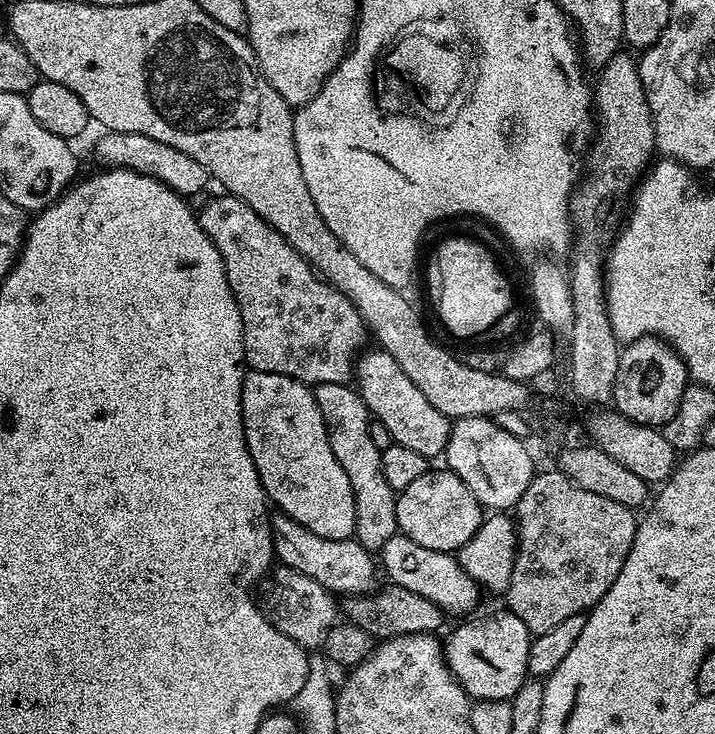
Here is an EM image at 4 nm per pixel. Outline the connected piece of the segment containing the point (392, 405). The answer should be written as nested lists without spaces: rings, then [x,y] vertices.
[[[375,351],[365,360],[363,357],[354,368],[354,384],[363,396],[368,411],[384,423],[386,430],[390,430],[395,443],[429,458],[443,457],[444,447],[448,445],[452,434],[453,421],[430,406],[426,394],[422,394],[422,390],[418,390],[418,386],[406,378],[402,366],[398,366],[398,362],[394,362],[388,352]]]

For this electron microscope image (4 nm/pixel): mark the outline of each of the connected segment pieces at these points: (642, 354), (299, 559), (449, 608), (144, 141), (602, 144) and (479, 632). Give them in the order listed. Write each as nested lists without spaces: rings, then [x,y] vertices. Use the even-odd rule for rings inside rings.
[[[643,336],[631,341],[621,351],[611,403],[615,411],[621,412],[626,418],[651,428],[660,428],[670,422],[670,418],[674,418],[680,409],[684,389],[689,383],[688,367],[682,357],[659,336]]]
[[[283,514],[273,515],[270,523],[272,550],[275,559],[283,567],[298,570],[298,574],[306,574],[306,578],[314,578],[314,582],[318,582],[329,592],[339,594],[344,598],[363,596],[371,593],[377,587],[377,561],[374,559],[373,553],[367,552],[354,538],[346,540],[322,538],[318,534],[314,534],[314,530],[306,530],[306,526],[294,522],[289,516]]]
[[[398,534],[390,538],[390,542],[386,542],[380,549],[378,560],[383,575],[385,572],[395,587],[422,594],[422,598],[430,598],[430,602],[434,602],[434,606],[438,606],[445,614],[470,611],[482,595],[480,585],[474,578],[470,578],[470,574],[466,574],[453,553],[426,550],[426,546],[418,546],[418,542],[414,542],[409,536]]]
[[[109,132],[103,133],[104,137],[96,144],[96,156],[101,160],[104,168],[128,168],[132,172],[141,172],[155,180],[161,180],[170,190],[174,190],[178,195],[185,198],[193,198],[204,188],[204,183],[209,183],[210,177],[208,171],[190,154],[182,154],[182,150],[174,150],[174,146],[166,146],[166,142],[154,142],[154,138],[146,138],[146,134],[130,134],[129,132]]]
[[[621,50],[617,52],[614,58],[610,58],[610,62],[606,62],[606,66],[599,69],[598,76],[600,76],[600,81],[595,81],[594,84],[594,120],[596,125],[594,128],[594,143],[590,148],[590,157],[592,156],[592,161],[589,162],[588,168],[586,164],[586,179],[579,185],[578,191],[574,196],[574,220],[578,225],[579,231],[580,228],[582,231],[584,231],[584,240],[588,244],[596,244],[600,239],[603,238],[604,227],[606,227],[608,224],[608,215],[611,214],[612,207],[614,207],[615,204],[623,198],[623,196],[628,198],[633,195],[634,189],[637,187],[637,185],[639,185],[644,173],[648,171],[650,165],[653,163],[654,155],[652,156],[652,152],[655,153],[657,151],[656,135],[654,134],[654,122],[652,121],[652,115],[650,114],[650,106],[646,102],[646,90],[642,86],[640,65],[635,59],[631,60],[627,54],[629,55],[627,51]]]
[[[507,610],[492,612],[458,625],[448,640],[443,641],[444,660],[473,701],[511,701],[528,676],[528,655],[533,639],[522,618]]]

